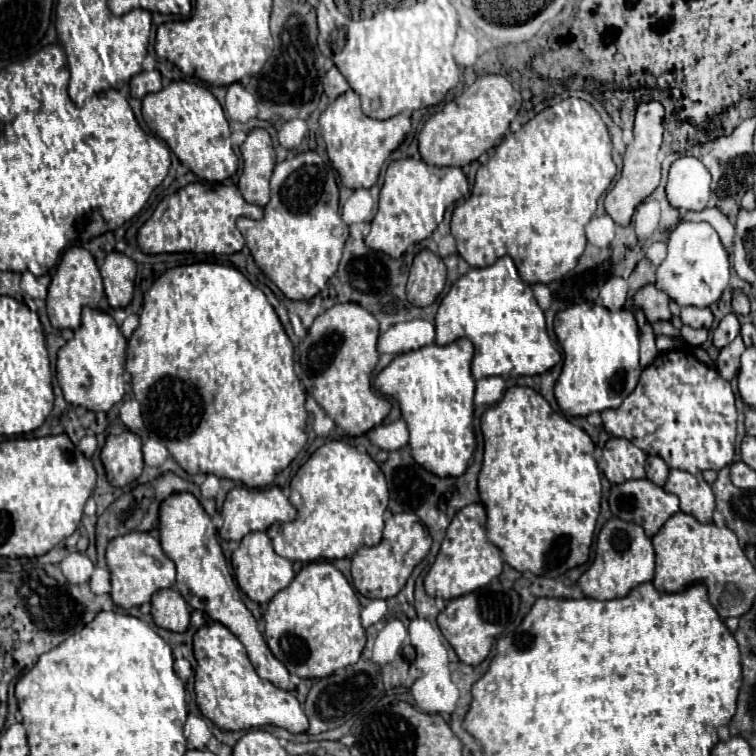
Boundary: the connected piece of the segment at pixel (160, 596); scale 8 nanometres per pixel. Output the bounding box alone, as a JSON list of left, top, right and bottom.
[152,588,190,632]

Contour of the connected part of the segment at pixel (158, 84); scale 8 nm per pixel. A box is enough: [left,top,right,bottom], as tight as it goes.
[130,70,162,98]

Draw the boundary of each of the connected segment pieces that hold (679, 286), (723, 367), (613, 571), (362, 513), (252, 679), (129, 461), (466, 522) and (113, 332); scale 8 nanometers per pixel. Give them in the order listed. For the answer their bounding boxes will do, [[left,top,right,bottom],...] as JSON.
[[656,222,730,306],[716,336,746,380],[578,518,654,600],[266,440,388,562],[194,622,308,734],[100,430,144,488],[424,504,504,600],[56,308,126,412]]

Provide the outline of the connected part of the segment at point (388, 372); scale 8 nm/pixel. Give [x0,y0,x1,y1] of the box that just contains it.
[374,338,476,478]

